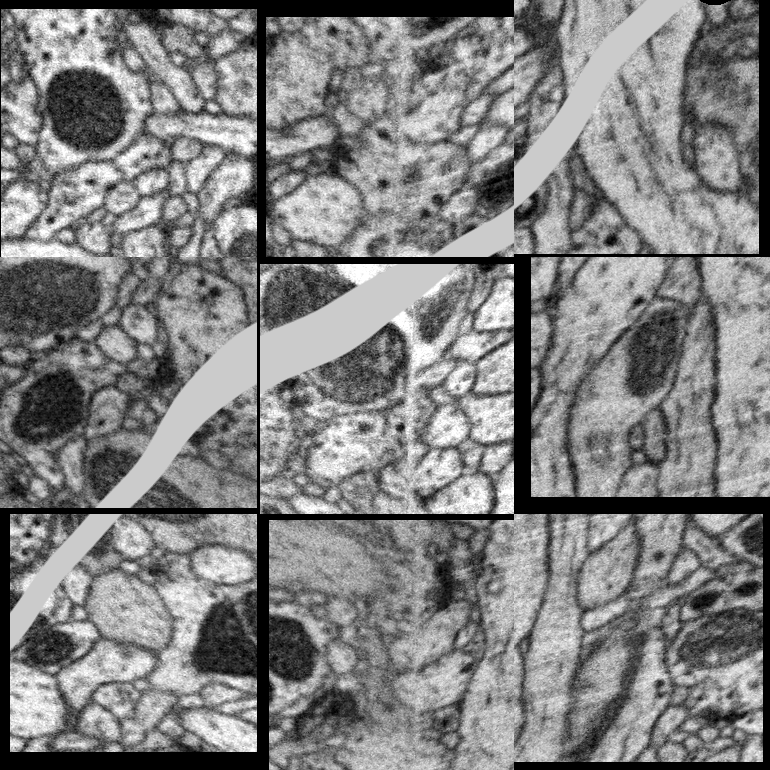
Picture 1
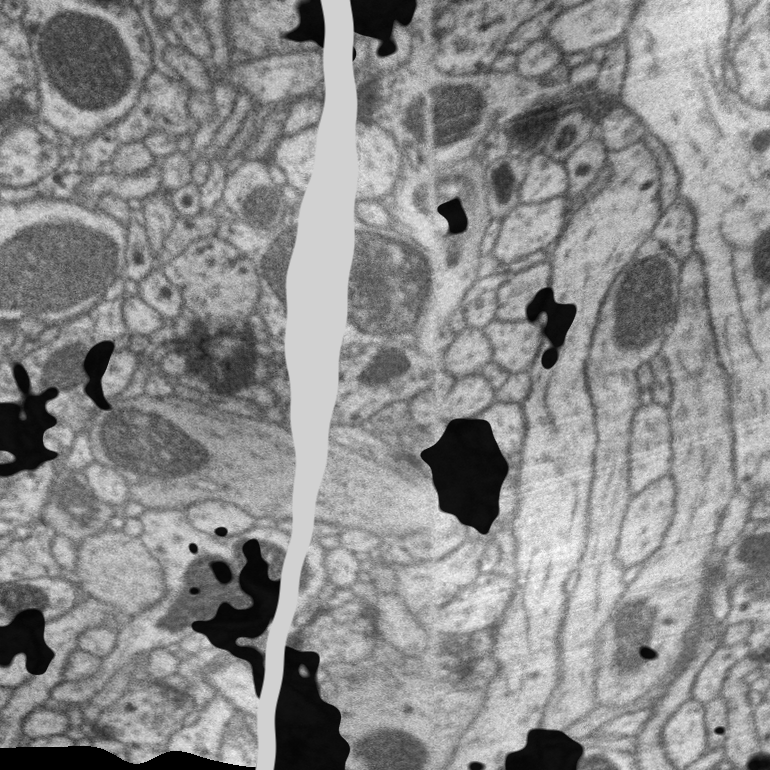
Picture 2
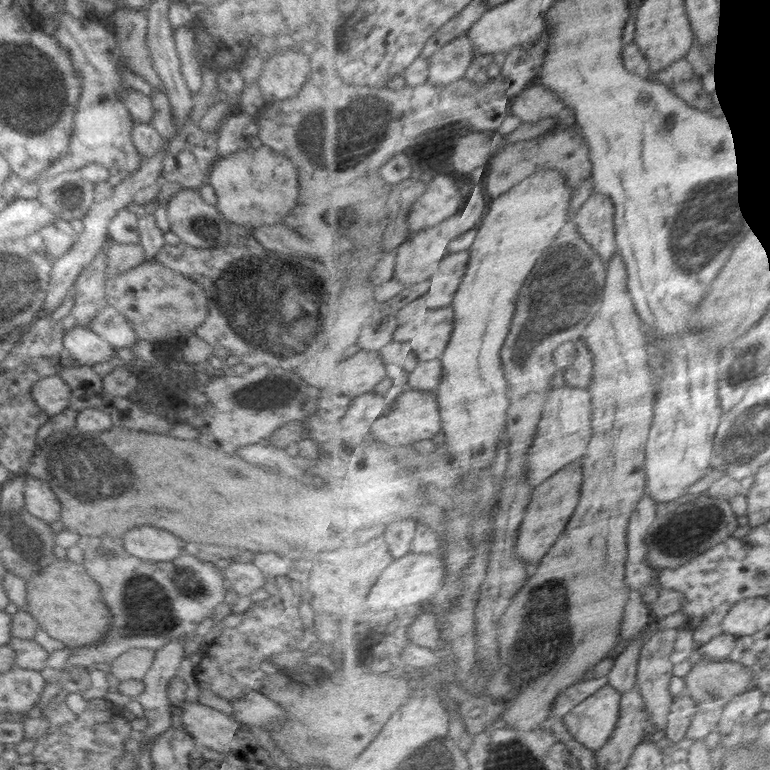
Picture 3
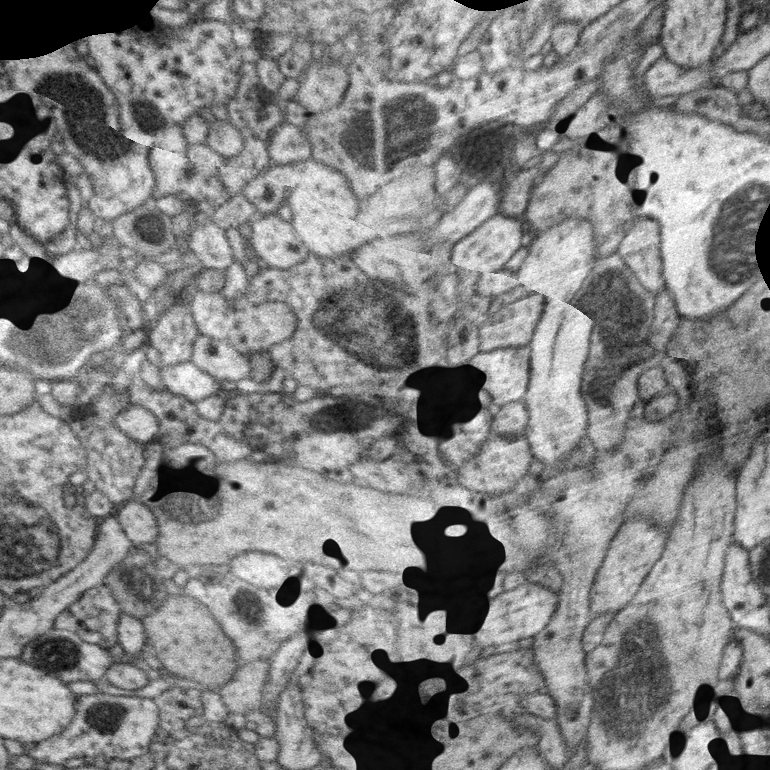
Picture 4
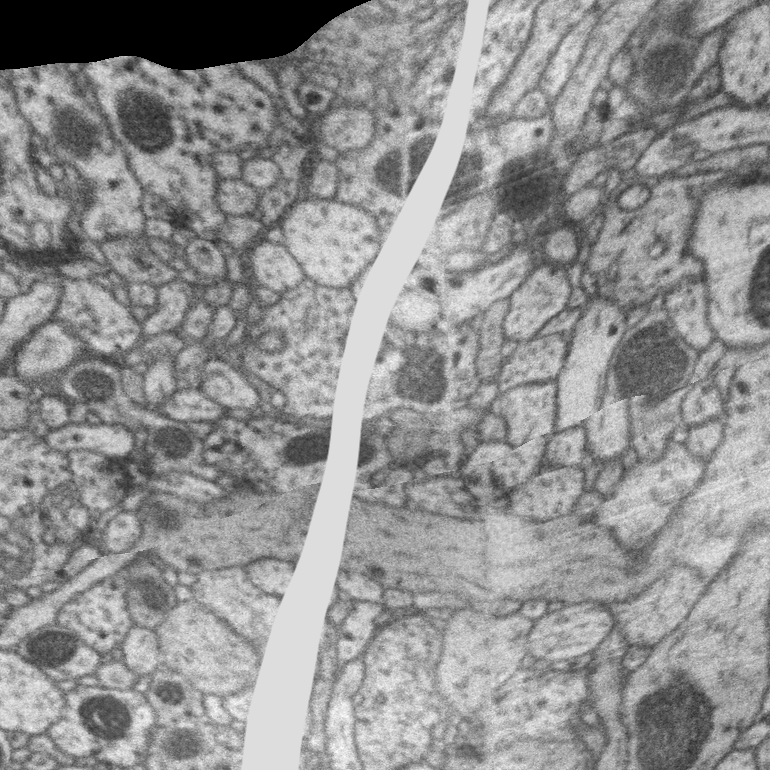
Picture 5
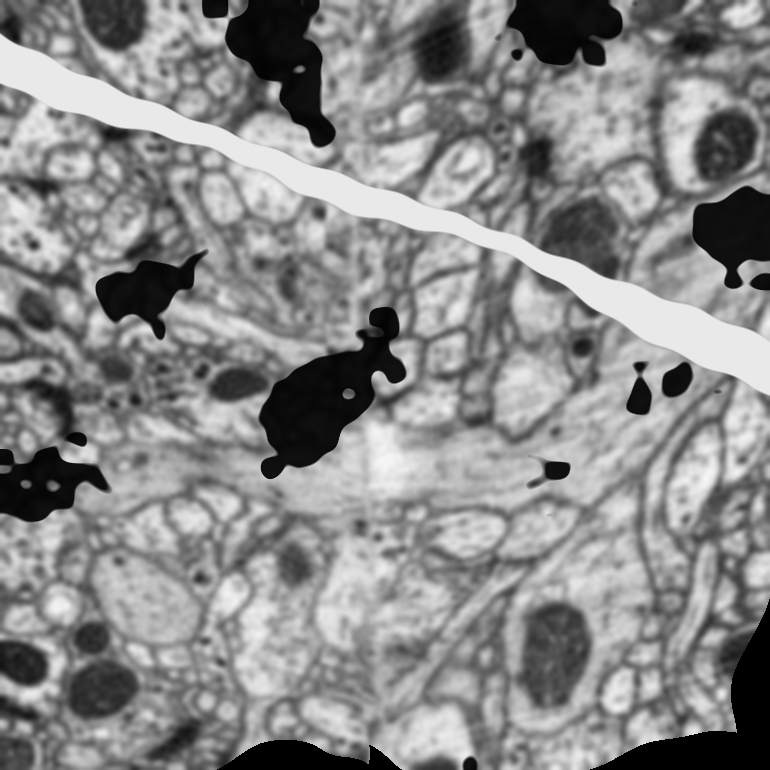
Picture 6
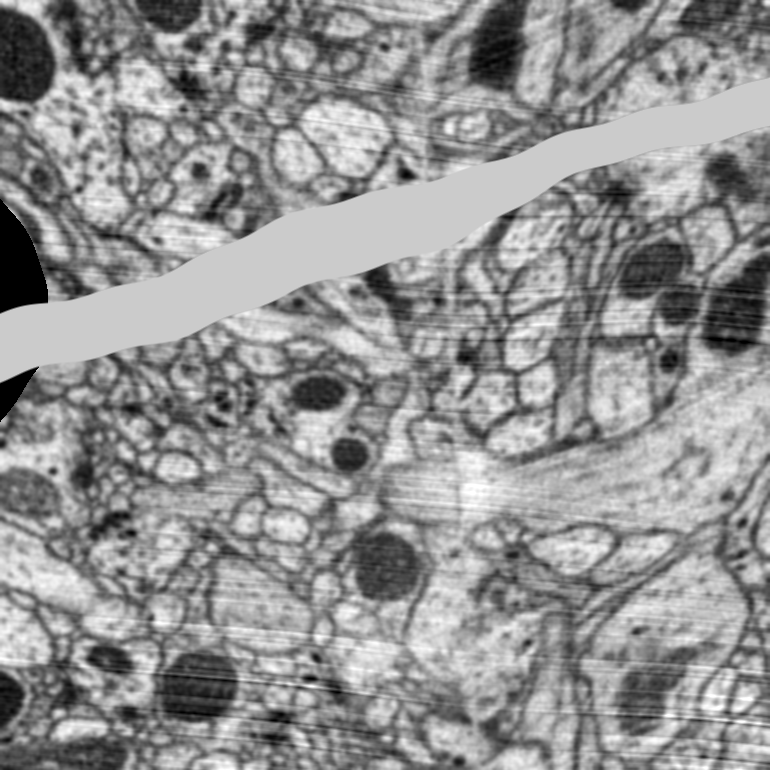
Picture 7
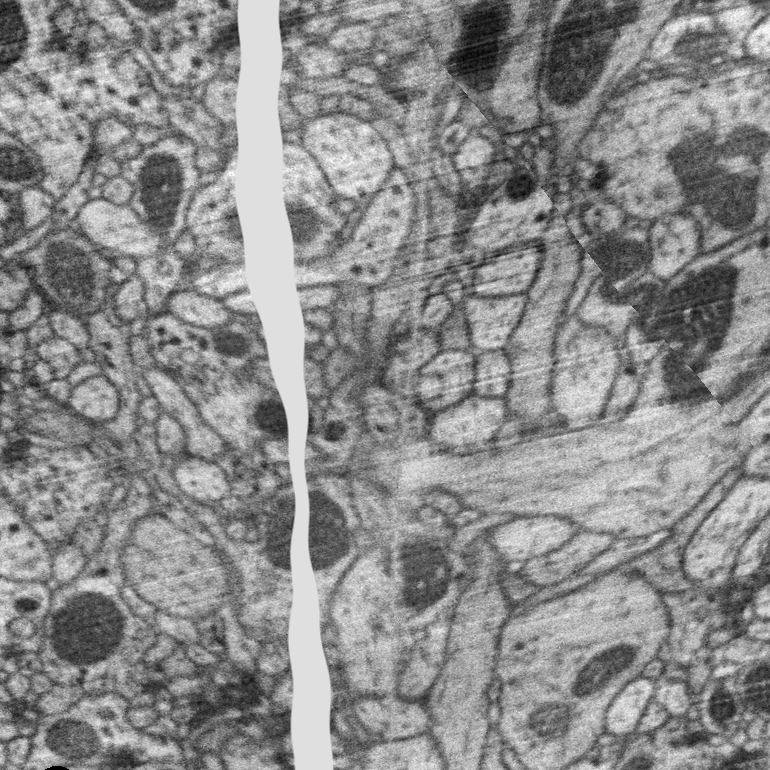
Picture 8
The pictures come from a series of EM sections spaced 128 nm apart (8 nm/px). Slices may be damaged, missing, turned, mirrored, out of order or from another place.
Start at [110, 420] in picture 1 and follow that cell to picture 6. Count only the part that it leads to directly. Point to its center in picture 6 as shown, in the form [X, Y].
[47, 368]

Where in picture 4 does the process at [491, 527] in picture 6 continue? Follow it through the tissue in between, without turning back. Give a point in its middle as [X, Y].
[524, 614]

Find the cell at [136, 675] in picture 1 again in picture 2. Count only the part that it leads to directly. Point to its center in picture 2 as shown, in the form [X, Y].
[56, 639]

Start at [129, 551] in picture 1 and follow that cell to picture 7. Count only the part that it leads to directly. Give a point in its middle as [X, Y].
[174, 468]

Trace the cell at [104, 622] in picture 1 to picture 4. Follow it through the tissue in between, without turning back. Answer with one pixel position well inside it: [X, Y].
[189, 642]

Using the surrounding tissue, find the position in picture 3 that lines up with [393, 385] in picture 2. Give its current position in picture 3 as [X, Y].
[289, 402]

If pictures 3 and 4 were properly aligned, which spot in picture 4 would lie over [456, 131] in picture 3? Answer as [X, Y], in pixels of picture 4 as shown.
[504, 125]

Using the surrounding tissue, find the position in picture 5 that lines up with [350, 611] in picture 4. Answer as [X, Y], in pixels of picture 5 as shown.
[399, 630]

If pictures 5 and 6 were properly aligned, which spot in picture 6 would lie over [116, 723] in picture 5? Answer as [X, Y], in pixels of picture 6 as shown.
[36, 669]

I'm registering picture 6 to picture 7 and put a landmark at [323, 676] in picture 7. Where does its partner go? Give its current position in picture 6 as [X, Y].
[227, 673]

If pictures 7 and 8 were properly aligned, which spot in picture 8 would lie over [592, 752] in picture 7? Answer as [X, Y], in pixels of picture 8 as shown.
[499, 744]

